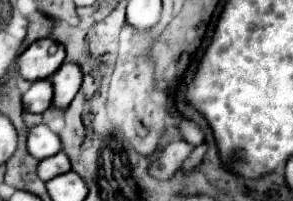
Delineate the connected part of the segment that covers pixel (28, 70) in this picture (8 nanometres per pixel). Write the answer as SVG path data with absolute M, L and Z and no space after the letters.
M43 38L33 42L19 58L17 58L17 70L19 76L35 82L35 80L45 80L53 72L59 70L59 66L65 60L65 50L59 42Z

